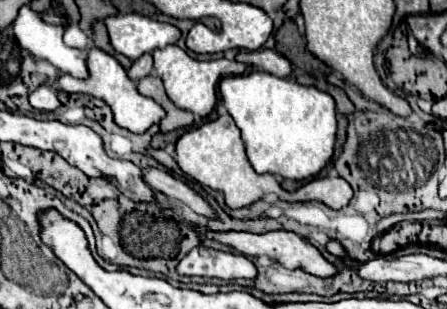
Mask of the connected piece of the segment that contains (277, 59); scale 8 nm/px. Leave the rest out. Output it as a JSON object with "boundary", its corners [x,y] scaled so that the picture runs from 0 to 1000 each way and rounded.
{"boundary":[[[539,162],[539,168],[530,168],[526,194],[544,201],[553,214],[570,214],[579,227],[593,227],[593,233],[624,246],[624,252],[642,252],[651,239],[647,194],[615,162],[566,162],[566,168]]]}

